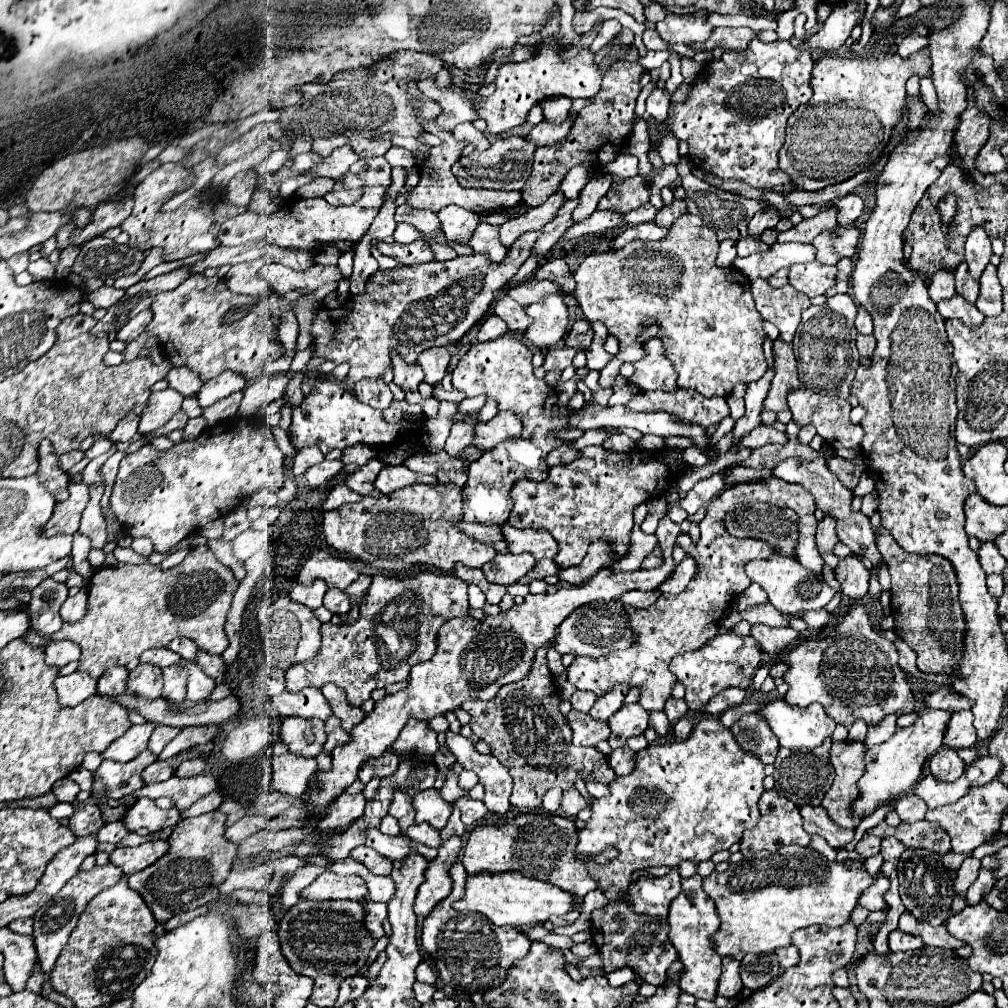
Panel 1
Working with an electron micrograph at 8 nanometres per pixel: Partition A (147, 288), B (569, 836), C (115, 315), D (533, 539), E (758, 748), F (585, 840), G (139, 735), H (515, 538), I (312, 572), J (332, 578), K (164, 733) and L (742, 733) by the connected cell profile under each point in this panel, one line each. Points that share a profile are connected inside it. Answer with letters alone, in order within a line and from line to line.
A C
B
D H
E L
F
G
I J
K

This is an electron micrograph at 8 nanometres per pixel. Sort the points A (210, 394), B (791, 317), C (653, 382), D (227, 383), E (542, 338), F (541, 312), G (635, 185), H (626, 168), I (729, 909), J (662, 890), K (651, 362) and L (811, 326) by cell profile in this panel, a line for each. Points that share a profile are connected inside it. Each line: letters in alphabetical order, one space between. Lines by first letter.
A D
B
C K
E F
G
H
I
J
L

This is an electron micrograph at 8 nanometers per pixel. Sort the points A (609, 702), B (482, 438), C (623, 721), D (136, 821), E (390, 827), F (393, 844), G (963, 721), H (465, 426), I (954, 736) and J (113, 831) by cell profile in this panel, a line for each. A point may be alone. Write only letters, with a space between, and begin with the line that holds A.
A
B
C
D
E
F
G I
H
J

